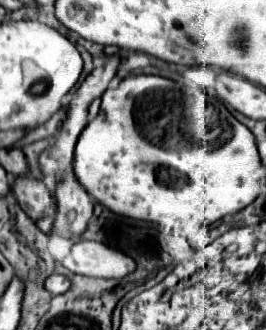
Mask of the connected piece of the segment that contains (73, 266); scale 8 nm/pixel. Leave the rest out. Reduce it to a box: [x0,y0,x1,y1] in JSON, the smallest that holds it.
[60,240,136,278]

